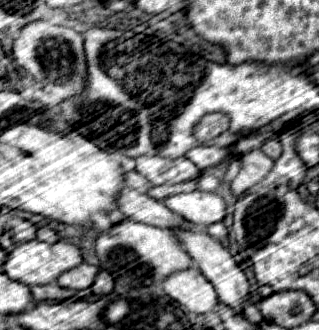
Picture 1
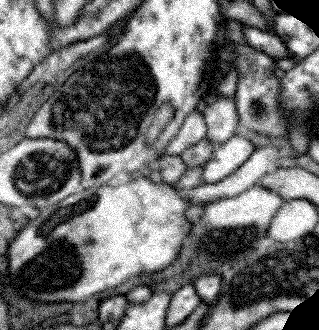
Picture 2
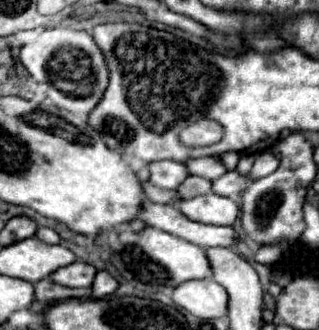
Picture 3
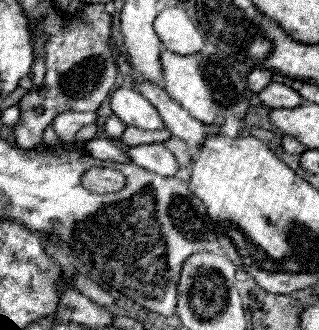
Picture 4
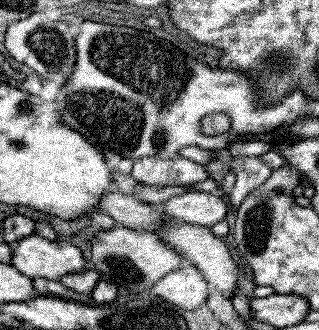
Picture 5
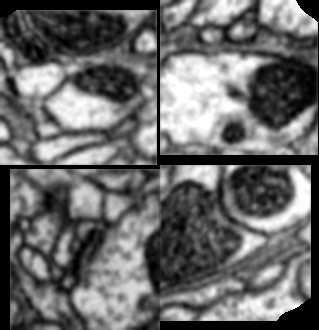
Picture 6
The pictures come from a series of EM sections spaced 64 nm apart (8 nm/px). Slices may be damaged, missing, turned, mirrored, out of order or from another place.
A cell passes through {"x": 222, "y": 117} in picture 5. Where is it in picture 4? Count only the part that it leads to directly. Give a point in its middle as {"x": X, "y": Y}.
{"x": 102, "y": 179}

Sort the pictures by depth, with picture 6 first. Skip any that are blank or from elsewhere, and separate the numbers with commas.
6, 2, 3, 4, 1, 5

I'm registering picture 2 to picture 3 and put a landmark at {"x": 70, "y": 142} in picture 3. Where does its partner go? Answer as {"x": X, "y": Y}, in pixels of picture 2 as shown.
{"x": 79, "y": 216}

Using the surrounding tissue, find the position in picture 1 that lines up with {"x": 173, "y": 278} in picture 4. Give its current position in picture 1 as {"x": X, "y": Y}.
{"x": 102, "y": 67}

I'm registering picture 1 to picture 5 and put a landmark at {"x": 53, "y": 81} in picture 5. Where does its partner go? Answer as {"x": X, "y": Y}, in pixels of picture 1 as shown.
{"x": 52, "y": 85}

